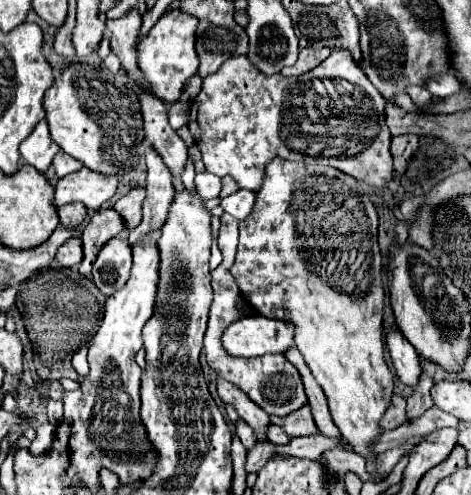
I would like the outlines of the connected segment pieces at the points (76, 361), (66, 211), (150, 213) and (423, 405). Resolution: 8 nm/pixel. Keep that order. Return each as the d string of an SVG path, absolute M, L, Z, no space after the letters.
M81 347L75 355L73 355L73 367L75 367L75 371L81 375L81 377L85 377L87 373L89 373L89 365L87 365L87 354L88 348Z
M69 203L59 207L59 219L63 223L63 227L67 229L77 229L83 225L83 221L87 219L87 207L83 203Z
M153 147L145 149L145 161L147 161L147 197L143 203L143 221L139 227L135 227L129 233L129 243L133 245L139 241L145 233L161 227L167 219L167 211L175 199L175 187L173 187L173 175L169 167L165 167L161 155L153 151Z
M421 359L421 379L419 379L417 387L413 389L411 397L407 399L407 411L409 411L407 417L409 419L423 415L433 405L433 399L429 395L429 389L433 387L433 377L427 373L425 365L429 365L429 359Z

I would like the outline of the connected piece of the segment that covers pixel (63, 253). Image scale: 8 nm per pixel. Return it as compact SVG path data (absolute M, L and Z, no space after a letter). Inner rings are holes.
M77 237L67 239L67 241L59 247L55 259L57 259L57 263L59 263L61 267L75 267L75 265L79 265L81 259L83 259L81 239L77 239Z

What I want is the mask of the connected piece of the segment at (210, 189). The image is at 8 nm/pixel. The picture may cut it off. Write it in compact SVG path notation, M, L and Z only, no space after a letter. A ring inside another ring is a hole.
M203 171L203 173L197 173L195 175L195 185L197 185L197 193L203 201L209 201L209 199L215 199L219 197L221 193L221 179L209 171Z

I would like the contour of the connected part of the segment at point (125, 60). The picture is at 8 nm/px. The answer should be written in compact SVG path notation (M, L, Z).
M131 11L117 21L107 21L107 29L111 35L111 51L121 59L121 71L125 71L131 79L137 79L137 83L149 91L149 83L145 83L145 75L141 75L141 69L137 67L141 15Z

